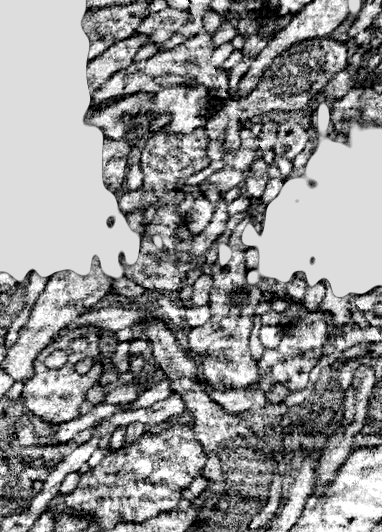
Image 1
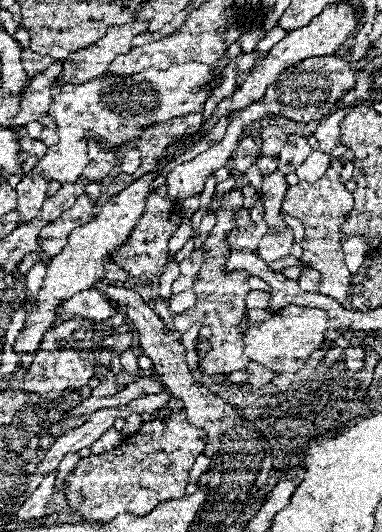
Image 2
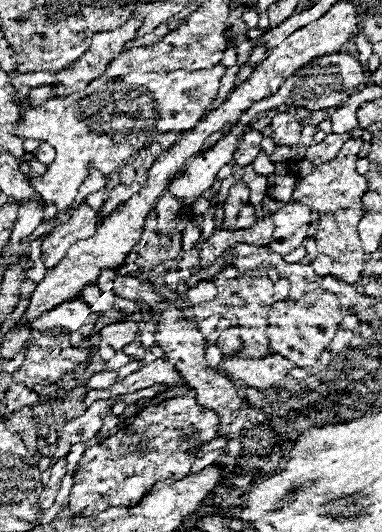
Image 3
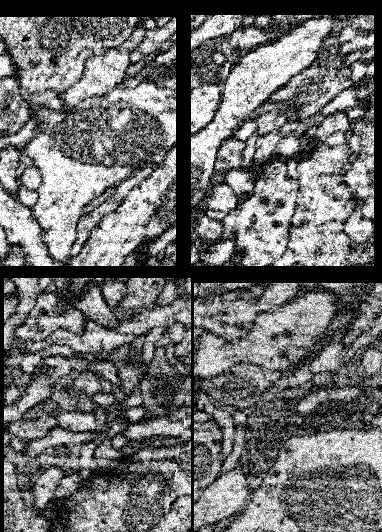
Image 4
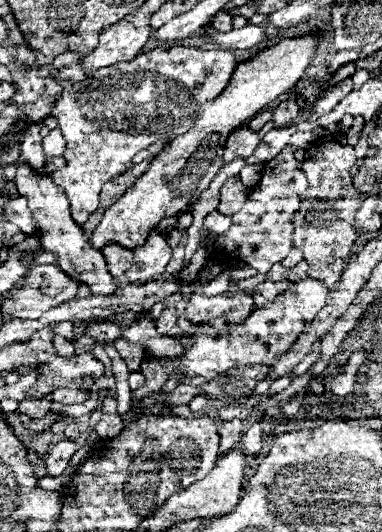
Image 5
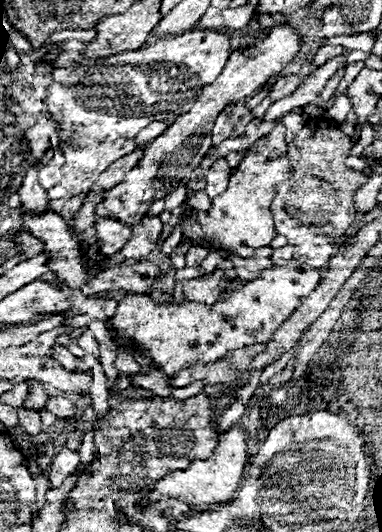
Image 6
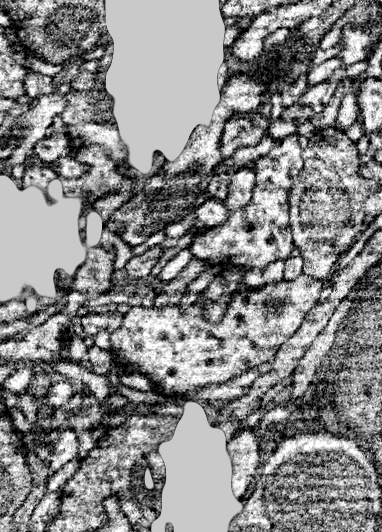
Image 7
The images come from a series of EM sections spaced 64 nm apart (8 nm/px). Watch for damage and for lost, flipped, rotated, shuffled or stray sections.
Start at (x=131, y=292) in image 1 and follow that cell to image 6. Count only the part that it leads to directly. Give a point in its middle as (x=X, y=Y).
(x=114, y=238)

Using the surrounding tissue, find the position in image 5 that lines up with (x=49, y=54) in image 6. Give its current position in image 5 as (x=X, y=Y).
(x=61, y=69)

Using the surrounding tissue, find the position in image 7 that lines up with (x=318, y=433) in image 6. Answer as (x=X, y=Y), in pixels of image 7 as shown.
(x=330, y=447)

